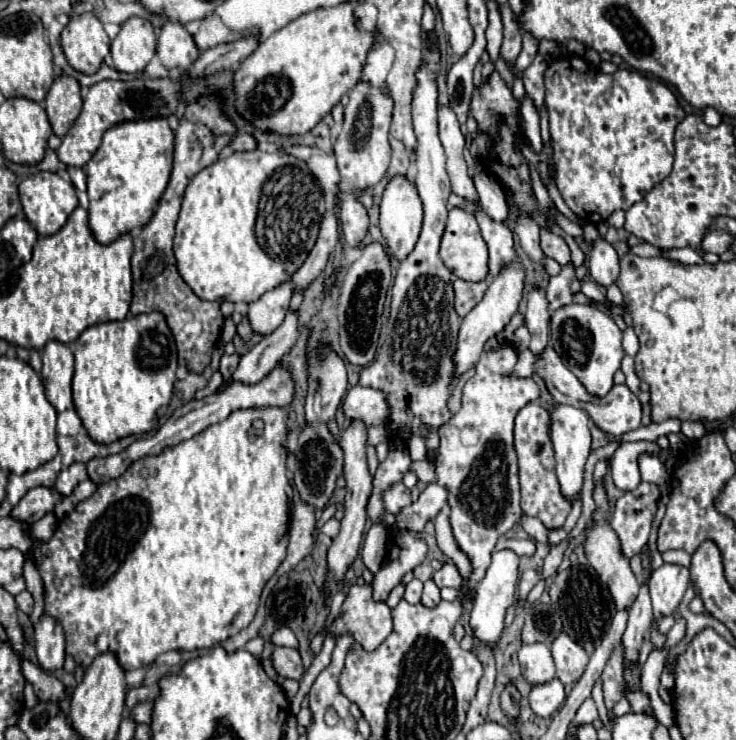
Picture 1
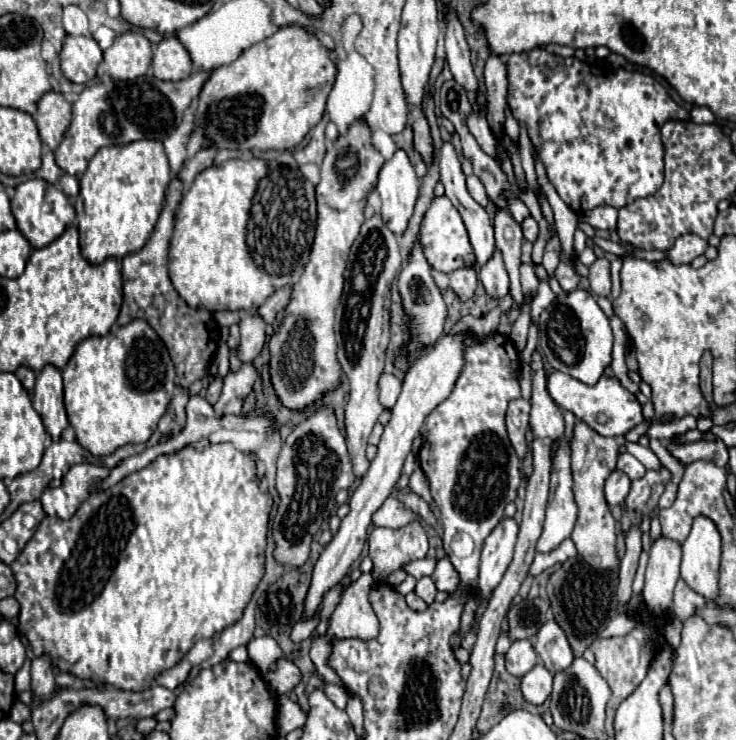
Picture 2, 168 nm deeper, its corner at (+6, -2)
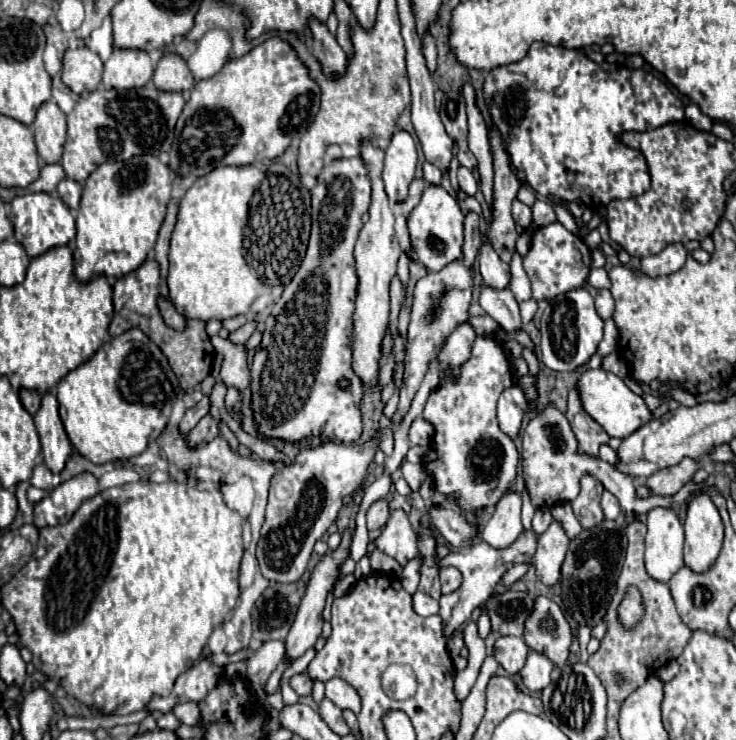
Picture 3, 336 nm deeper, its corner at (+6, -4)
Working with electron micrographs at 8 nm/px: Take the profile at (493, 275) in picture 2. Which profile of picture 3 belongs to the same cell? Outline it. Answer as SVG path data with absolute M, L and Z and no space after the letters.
M485 285L481 289L479 303L505 331L515 331L521 327L519 305L509 289L491 289Z

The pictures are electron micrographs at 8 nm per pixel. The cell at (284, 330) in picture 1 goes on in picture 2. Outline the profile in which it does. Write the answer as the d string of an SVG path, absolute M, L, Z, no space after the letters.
M251 363L243 365L237 373L229 373L223 381L223 393L213 405L217 417L221 415L241 415L243 399L251 393L253 383L257 381L257 371Z

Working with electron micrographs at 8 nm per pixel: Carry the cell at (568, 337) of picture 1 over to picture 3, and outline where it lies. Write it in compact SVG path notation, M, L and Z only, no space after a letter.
M579 287L559 297L553 297L541 317L541 361L559 373L573 373L575 369L587 365L587 361L597 353L603 339L603 319L599 317L593 297L587 289Z

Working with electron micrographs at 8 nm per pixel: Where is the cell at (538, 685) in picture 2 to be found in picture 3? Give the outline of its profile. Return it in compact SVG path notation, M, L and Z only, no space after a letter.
M531 651L525 667L521 669L521 677L529 691L543 691L551 681L549 679L551 671L553 671L553 663L545 655Z

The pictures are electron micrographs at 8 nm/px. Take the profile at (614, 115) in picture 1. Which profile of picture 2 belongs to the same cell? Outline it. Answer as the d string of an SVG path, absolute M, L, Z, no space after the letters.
M537 47L533 51L527 51L527 53L513 53L513 55L507 55L505 57L505 65L507 65L507 103L509 103L509 109L513 113L513 117L517 121L537 121L537 133L539 133L539 139L537 139L537 145L535 145L535 153L539 157L539 161L545 165L545 173L547 173L547 179L549 183L555 187L555 191L559 193L559 197L577 213L585 213L585 211L591 211L599 205L611 205L615 209L639 199L639 197L647 197L647 195L653 195L661 183L663 183L663 143L659 139L659 127L671 119L689 119L689 113L677 105L667 89L657 83L655 85L655 79L647 73L641 73L641 71L627 71L627 69L621 69L621 67L591 67L591 63L585 63L585 61L579 61L577 57L561 57L561 55L553 55L549 51L545 51L545 47Z

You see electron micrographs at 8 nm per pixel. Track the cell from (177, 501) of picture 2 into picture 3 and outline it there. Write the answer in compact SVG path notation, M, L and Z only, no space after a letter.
M187 477L183 483L175 479L167 479L163 483L139 479L137 483L105 489L95 497L87 499L69 523L43 527L39 531L39 543L29 559L29 565L25 563L19 573L15 573L15 577L11 577L11 581L1 587L1 605L11 613L21 643L33 653L31 663L37 671L51 675L53 681L61 683L67 695L75 697L87 707L99 709L103 715L129 715L133 711L145 709L153 695L169 695L175 685L175 679L189 667L199 663L209 635L225 621L227 613L233 611L239 599L239 567L243 553L243 517L225 505L221 487L215 487L211 491L199 491L195 477Z

